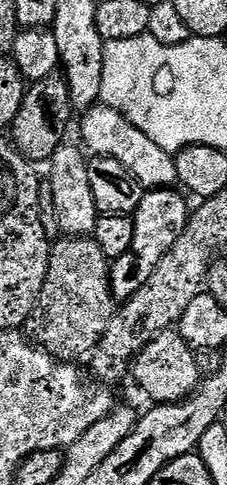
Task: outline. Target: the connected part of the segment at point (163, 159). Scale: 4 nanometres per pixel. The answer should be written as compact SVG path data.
M94 105L84 112L81 123L81 135L85 138L84 146L90 147L93 155L106 155L135 177L142 189L169 189L177 183L177 160L170 152L159 149L147 133L135 129L120 111L104 105Z

